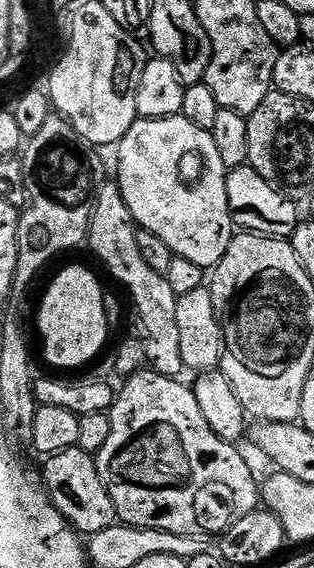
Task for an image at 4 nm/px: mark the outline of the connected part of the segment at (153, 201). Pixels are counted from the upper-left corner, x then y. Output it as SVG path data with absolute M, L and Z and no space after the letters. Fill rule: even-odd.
M180 114L159 120L139 118L134 121L128 134L124 134L124 138L116 145L116 152L118 152L116 183L124 194L124 202L128 202L128 210L135 225L156 234L156 238L161 238L175 256L188 258L188 262L196 262L196 266L204 270L217 268L228 246L234 241L236 229L228 206L226 189L228 169L224 166L224 162L220 162L216 142L212 142L210 134L200 130L200 126L192 126L192 122L188 122Z

